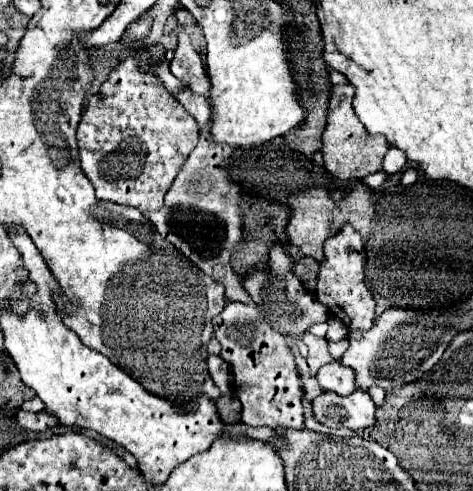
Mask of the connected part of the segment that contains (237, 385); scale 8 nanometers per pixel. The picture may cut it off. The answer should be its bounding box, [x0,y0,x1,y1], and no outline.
[213,302,303,430]

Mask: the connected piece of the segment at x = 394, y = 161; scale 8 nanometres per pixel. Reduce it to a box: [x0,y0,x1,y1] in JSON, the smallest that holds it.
[383,148,407,174]

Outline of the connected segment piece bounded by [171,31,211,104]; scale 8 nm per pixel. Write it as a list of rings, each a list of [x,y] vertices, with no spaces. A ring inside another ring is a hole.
[[[184,31],[178,36],[178,46],[171,60],[171,72],[175,78],[185,82],[191,92],[201,94],[211,104],[211,78],[207,76],[199,52],[191,46],[191,40]]]

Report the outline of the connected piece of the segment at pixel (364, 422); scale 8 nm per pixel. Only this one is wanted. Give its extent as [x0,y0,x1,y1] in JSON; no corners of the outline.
[313,390,375,430]

